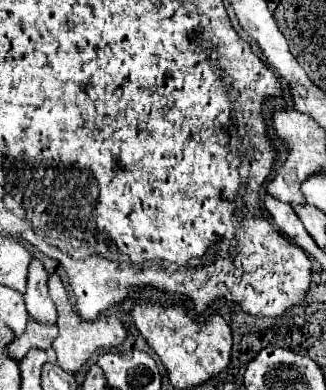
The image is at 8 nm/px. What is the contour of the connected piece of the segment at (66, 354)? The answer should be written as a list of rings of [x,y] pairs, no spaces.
[[[53,273],[49,277],[49,293],[51,293],[51,299],[57,307],[57,313],[59,313],[59,319],[57,319],[57,325],[59,325],[59,335],[53,343],[53,351],[55,351],[55,359],[57,359],[57,365],[67,371],[67,373],[77,373],[85,361],[95,353],[95,351],[107,351],[111,347],[119,347],[125,337],[127,337],[127,331],[125,327],[121,325],[119,319],[115,317],[99,317],[95,321],[83,321],[71,307],[71,301],[69,301],[69,295],[67,295],[67,289],[61,281],[61,277],[57,273]]]

